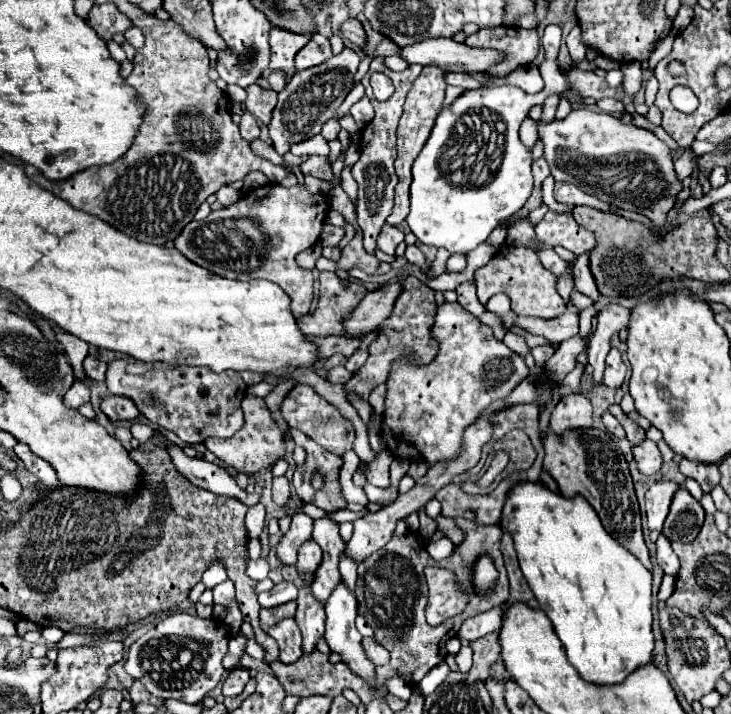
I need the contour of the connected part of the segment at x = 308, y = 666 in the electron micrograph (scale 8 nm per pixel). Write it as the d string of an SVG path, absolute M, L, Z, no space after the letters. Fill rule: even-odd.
M314 650L302 658L302 666L286 666L278 658L268 664L278 682L282 684L286 694L294 696L338 696L344 688L360 688L358 694L362 698L362 682L352 682L352 670L344 664L332 664L328 654ZM290 678L302 678L306 684L290 684Z

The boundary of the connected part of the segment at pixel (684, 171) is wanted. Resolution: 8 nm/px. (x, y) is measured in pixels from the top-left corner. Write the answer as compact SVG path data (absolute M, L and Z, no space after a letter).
M690 148L686 150L686 154L682 154L682 158L674 164L674 170L676 170L676 176L678 176L678 180L684 180L686 176L690 176L690 172L692 172L692 162L690 162Z

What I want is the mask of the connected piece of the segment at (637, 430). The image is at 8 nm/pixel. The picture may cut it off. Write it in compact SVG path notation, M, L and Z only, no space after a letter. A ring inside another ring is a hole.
M612 404L608 410L618 418L618 422L622 424L622 428L626 430L626 438L628 438L632 444L638 444L638 442L644 438L644 430L642 430L634 420L628 418L628 414L620 408L620 404Z

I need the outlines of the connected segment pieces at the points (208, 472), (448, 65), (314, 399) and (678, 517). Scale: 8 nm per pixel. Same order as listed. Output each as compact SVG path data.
M172 442L166 446L166 450L168 450L172 462L176 464L178 472L182 472L192 484L196 484L204 490L210 490L214 494L220 494L220 496L232 496L246 506L252 506L258 502L258 494L248 494L246 490L242 490L224 468L220 468L204 458L196 458L196 456L190 458L182 452L180 446L176 446Z
M452 38L424 40L422 44L412 44L410 48L402 48L402 58L410 64L434 64L444 68L444 72L486 72L504 60L500 50L494 48L472 48Z
M298 384L296 388L292 388L286 394L286 398L282 400L280 412L288 426L302 430L306 436L316 440L322 448L326 448L338 456L342 456L346 450L352 448L354 430L348 424L346 424L346 428L348 428L346 442L328 442L328 438L324 434L326 424L344 422L344 418L338 414L338 410L332 404L328 404L322 396L318 396L312 386Z
M678 488L672 504L670 504L670 514L664 522L664 534L672 540L672 542L692 542L704 522L704 508L700 506L700 502L686 490L686 488Z

